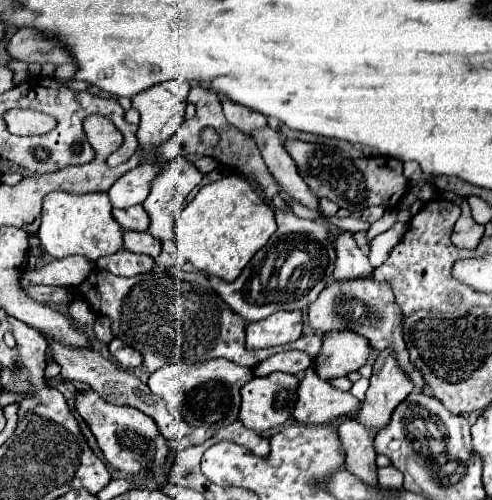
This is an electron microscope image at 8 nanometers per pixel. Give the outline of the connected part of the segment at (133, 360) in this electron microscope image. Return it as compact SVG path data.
M112 339L108 343L108 351L116 359L116 363L124 369L134 369L134 367L140 367L140 363L142 363L142 355L136 353L132 347L122 345L122 341L118 341L118 339Z

